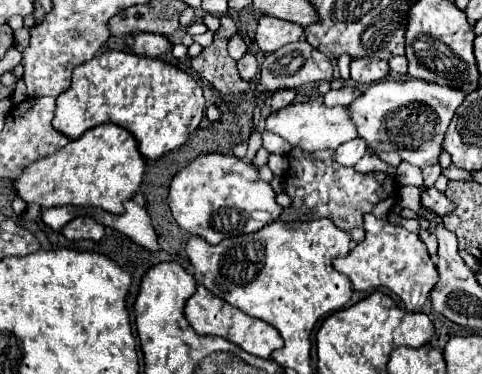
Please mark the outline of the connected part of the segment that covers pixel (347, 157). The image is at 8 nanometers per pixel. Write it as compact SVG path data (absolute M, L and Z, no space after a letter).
M363 138L351 140L351 142L347 142L347 144L343 144L343 146L339 146L339 148L335 150L335 160L337 160L341 166L355 166L355 162L357 162L359 158L363 158L365 152L367 152L367 144L365 144Z

